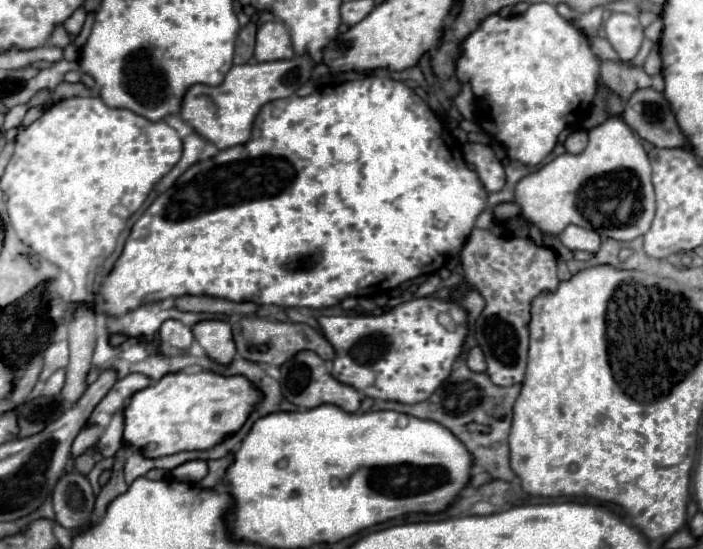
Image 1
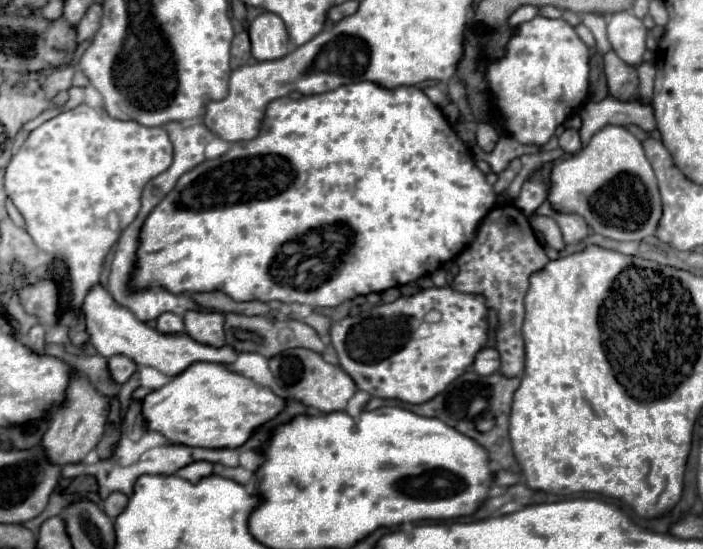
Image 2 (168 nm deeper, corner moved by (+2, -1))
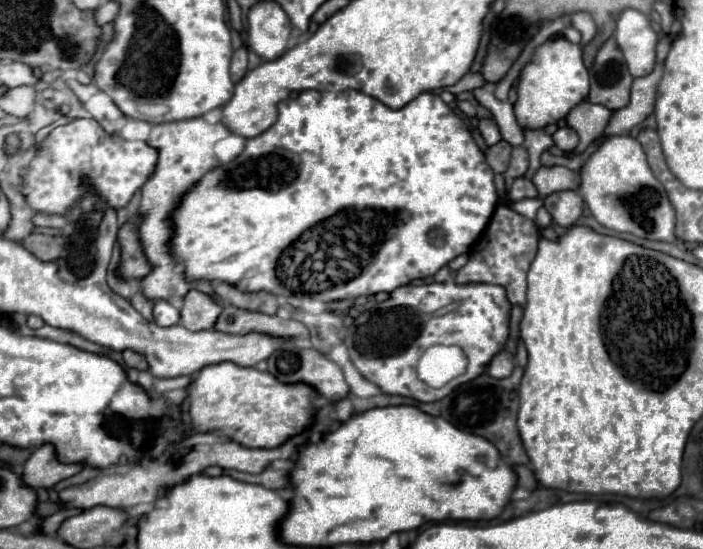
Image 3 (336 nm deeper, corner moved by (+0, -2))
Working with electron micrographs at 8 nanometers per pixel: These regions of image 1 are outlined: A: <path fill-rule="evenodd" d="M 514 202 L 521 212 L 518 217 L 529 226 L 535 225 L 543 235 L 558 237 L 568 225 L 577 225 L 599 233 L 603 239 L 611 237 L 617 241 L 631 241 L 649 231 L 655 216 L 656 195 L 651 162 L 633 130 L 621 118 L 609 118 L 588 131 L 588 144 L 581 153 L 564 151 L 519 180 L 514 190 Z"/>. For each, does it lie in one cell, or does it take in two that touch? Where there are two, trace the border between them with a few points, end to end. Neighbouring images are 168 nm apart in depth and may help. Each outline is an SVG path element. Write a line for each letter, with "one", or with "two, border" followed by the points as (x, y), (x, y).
A: one

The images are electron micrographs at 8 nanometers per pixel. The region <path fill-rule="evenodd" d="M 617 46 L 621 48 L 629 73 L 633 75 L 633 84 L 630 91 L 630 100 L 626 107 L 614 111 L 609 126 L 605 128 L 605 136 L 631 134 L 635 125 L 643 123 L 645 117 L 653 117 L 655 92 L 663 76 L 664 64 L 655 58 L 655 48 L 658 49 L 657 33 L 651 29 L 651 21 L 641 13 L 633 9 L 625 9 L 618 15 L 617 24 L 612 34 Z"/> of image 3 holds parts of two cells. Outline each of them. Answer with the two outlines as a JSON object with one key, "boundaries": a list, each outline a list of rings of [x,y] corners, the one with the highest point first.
{"boundaries":[[[[625,9],[618,15],[612,34],[617,46],[621,48],[629,73],[633,78],[644,77],[654,68],[655,48],[658,49],[657,33],[651,29],[651,21],[633,9]]],[[[657,60],[651,73],[634,78],[630,91],[630,100],[626,107],[614,111],[605,136],[631,134],[635,125],[643,123],[645,117],[653,117],[655,92],[663,76],[664,64]]]]}

